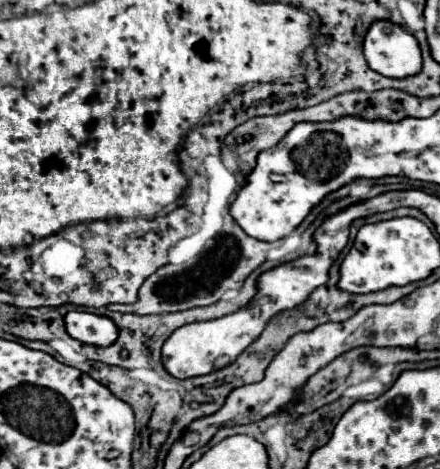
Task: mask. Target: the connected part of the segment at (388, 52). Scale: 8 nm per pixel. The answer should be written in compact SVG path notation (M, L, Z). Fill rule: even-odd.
M373 21L363 47L369 67L385 77L403 79L421 71L419 43L397 23Z

